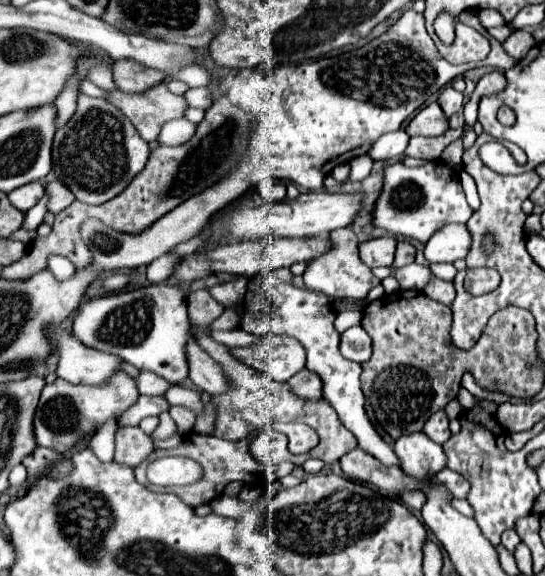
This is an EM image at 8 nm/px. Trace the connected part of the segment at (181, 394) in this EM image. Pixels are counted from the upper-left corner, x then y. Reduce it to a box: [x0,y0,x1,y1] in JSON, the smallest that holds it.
[165,386,205,416]

